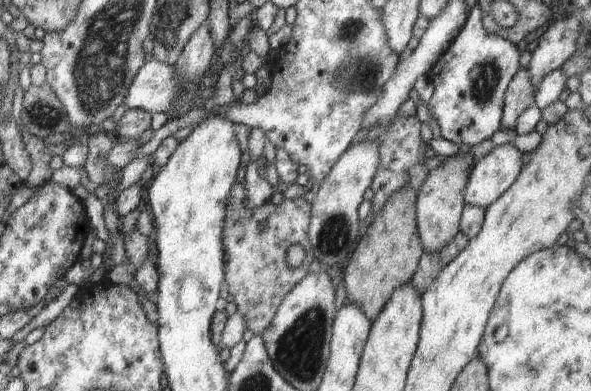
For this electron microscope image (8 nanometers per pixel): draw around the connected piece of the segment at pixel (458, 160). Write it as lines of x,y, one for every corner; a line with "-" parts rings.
464,147
461,152
447,157
441,165
427,172
427,178
417,193
415,203
417,232
424,252
433,254
440,251
460,232
460,218
465,204
464,192
474,163
474,156
469,148

